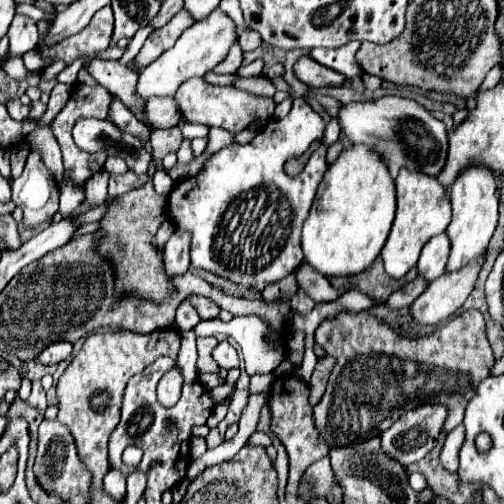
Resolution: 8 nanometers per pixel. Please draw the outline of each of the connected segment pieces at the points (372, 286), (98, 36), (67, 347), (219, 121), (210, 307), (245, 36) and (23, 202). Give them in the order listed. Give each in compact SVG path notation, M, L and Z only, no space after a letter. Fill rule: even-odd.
M377 257L377 261L367 271L363 271L361 275L357 275L357 289L363 291L365 295L369 295L373 301L381 303L381 301L387 301L387 297L391 293L399 291L403 285L407 285L415 277L417 277L415 271L413 273L407 273L401 279L387 277L387 273L383 269L383 261Z
M103 7L99 9L99 13L95 13L95 17L91 19L91 23L81 29L79 33L65 37L63 41L55 43L55 45L47 45L45 39L49 35L53 21L39 21L37 29L39 29L39 53L43 59L51 59L51 61L63 61L65 65L71 65L75 59L85 59L83 69L89 67L89 63L97 57L97 53L105 51L109 47L109 39L113 33L113 13L111 7Z
M59 341L55 345L49 345L43 349L43 353L37 357L43 365L57 365L61 361L65 361L71 355L71 343L67 341Z
M193 77L193 79L185 81L173 99L175 99L177 109L179 109L183 119L187 119L191 123L201 123L207 127L223 127L223 129L229 129L233 133L243 131L251 123L253 117L271 119L273 111L275 111L273 99L259 99L259 97L253 97L245 91L235 89L235 87L211 85L203 77Z
M189 295L187 297L191 301L191 305L199 311L201 319L211 319L211 317L217 317L219 315L219 309L213 301L207 301L207 297L199 297L199 295Z
M243 29L241 31L241 49L243 51L253 51L261 45L261 37L253 29Z
M31 151L23 173L11 185L11 201L23 209L23 225L35 229L53 219L59 207L59 191L41 155Z

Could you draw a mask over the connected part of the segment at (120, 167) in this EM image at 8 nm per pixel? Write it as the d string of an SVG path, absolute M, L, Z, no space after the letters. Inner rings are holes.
M109 156L104 164L104 170L109 174L123 174L126 173L129 168L125 160L117 156Z

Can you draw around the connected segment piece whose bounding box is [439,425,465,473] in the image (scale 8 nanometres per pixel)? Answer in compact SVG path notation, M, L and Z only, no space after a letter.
M459 425L459 427L455 427L455 429L447 435L445 445L443 445L443 449L441 449L439 459L441 459L443 467L445 467L447 471L451 471L451 473L455 473L455 471L457 471L457 465L459 465L457 453L459 453L459 449L461 449L463 441L465 441L465 427L463 427L463 425Z

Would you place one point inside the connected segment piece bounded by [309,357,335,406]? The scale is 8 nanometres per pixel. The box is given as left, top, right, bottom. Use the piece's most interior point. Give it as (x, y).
(318, 382)

